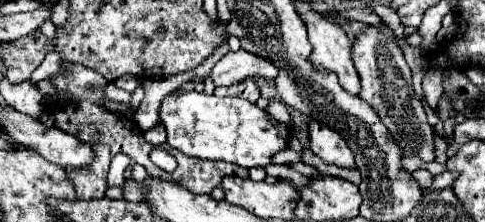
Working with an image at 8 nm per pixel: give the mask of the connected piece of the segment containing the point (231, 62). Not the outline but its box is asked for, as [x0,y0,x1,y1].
[209,50,277,86]

